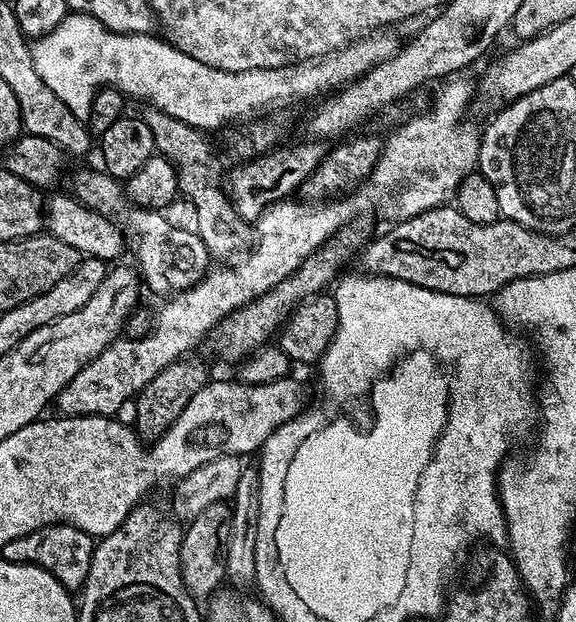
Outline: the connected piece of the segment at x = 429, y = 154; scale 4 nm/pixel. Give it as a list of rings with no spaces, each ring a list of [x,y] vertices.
[[[456,74],[450,78],[444,79],[442,83],[438,85],[439,93],[435,96],[435,101],[432,102],[431,108],[427,108],[424,112],[419,112],[416,116],[411,116],[408,118],[404,124],[399,124],[395,129],[392,130],[388,136],[385,136],[383,140],[383,153],[379,156],[379,161],[377,166],[373,166],[373,170],[368,174],[366,180],[359,185],[358,188],[354,189],[350,194],[344,195],[342,198],[336,198],[333,200],[328,200],[326,202],[300,202],[295,198],[288,198],[285,200],[278,200],[275,204],[271,204],[264,210],[259,219],[254,221],[253,228],[255,228],[255,245],[251,248],[251,253],[248,254],[244,260],[239,260],[236,264],[223,264],[220,268],[212,267],[210,270],[206,271],[202,278],[189,289],[185,289],[183,292],[176,292],[170,298],[164,299],[162,301],[163,309],[157,312],[155,316],[155,325],[151,328],[149,334],[145,334],[141,338],[136,340],[128,340],[126,338],[120,338],[114,340],[111,345],[108,346],[101,354],[97,354],[97,358],[93,358],[91,361],[79,371],[72,380],[59,391],[57,397],[57,405],[59,404],[58,411],[65,416],[115,416],[119,414],[119,411],[123,408],[123,403],[134,401],[135,397],[139,395],[139,391],[142,390],[145,385],[149,382],[153,382],[153,378],[157,378],[157,374],[161,374],[161,370],[165,370],[165,366],[169,366],[175,360],[184,359],[188,355],[187,352],[190,348],[195,348],[199,343],[206,341],[211,335],[211,331],[217,327],[222,320],[224,320],[229,314],[233,314],[241,306],[245,306],[249,302],[253,302],[257,298],[261,298],[263,294],[269,290],[273,290],[275,286],[285,278],[289,278],[289,274],[293,274],[301,266],[301,262],[305,262],[305,258],[309,258],[322,244],[327,243],[331,237],[337,235],[341,229],[348,227],[358,216],[363,216],[366,212],[371,212],[375,209],[379,210],[380,214],[387,219],[387,222],[398,222],[401,220],[408,220],[413,218],[417,214],[421,214],[427,210],[433,210],[434,208],[444,207],[454,197],[455,192],[461,186],[461,182],[469,175],[470,172],[476,171],[479,162],[479,137],[481,135],[480,129],[474,128],[469,121],[463,120],[467,116],[467,107],[470,109],[473,104],[473,97],[477,91],[476,85],[471,84],[466,80],[466,75]]]

